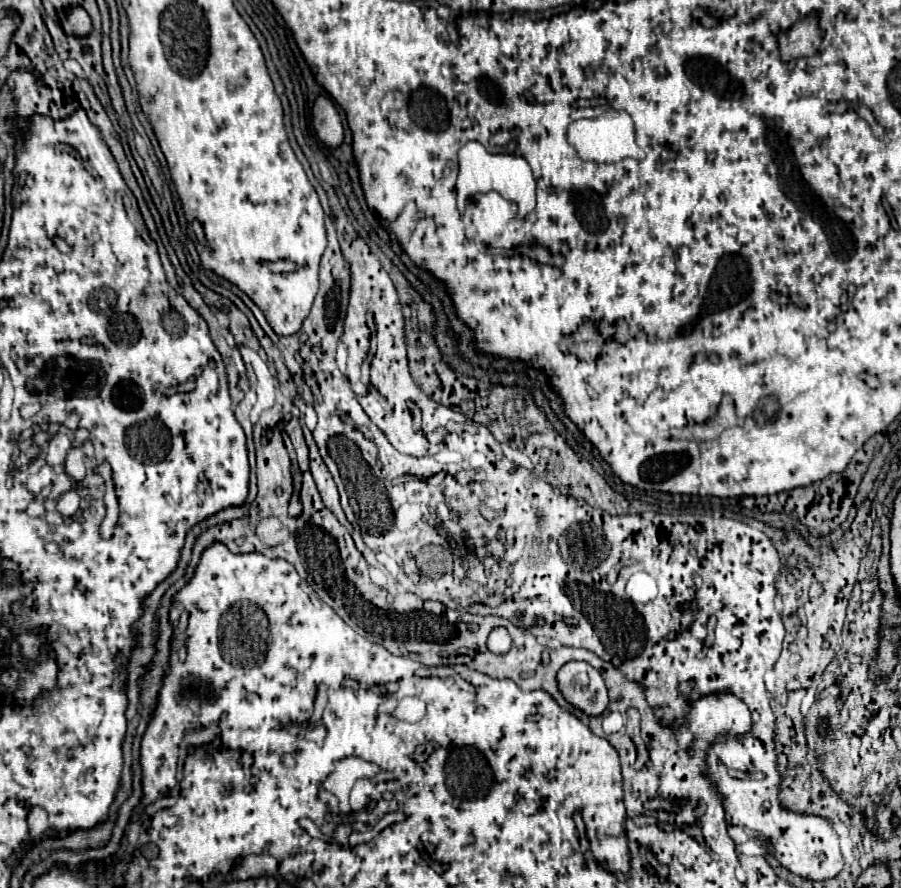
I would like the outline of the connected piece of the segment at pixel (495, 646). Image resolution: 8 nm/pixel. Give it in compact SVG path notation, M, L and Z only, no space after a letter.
M504 627L494 628L487 638L488 649L490 649L492 653L496 653L496 655L507 653L511 645L512 639Z

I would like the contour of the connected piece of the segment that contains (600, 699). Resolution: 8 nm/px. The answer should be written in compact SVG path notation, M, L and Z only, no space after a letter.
M570 661L558 671L558 687L566 699L586 715L602 715L608 707L608 693L602 675L584 661Z

